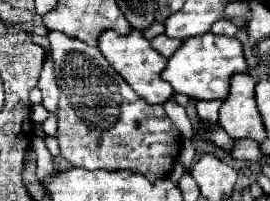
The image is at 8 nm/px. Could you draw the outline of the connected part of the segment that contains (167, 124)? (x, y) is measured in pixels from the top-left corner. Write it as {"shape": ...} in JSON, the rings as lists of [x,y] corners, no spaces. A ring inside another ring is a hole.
{"shape":[[[50,30],[46,36],[60,86],[60,104],[56,110],[60,156],[72,166],[86,170],[132,170],[150,182],[168,178],[170,166],[176,164],[180,154],[182,134],[164,112],[164,106],[142,100],[96,46],[88,46],[62,32]]]}

